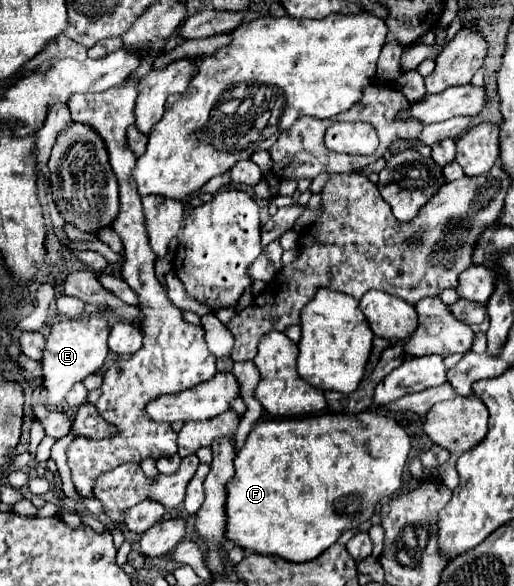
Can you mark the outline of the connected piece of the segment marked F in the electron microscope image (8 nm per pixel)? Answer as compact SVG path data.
M360 412L354 416L342 416L342 414L322 414L322 416L306 416L306 418L286 418L286 420L264 420L258 422L252 432L248 434L244 446L238 450L234 466L236 466L236 476L226 484L226 538L250 552L256 554L266 554L266 556L276 556L280 560L286 562L310 562L314 558L318 558L324 550L328 550L332 544L336 544L336 540L352 528L358 528L362 522L368 522L374 514L376 504L390 496L394 490L400 488L402 484L402 472L408 460L408 452L410 452L412 444L408 434L404 432L404 428L386 414L378 414L378 412Z

